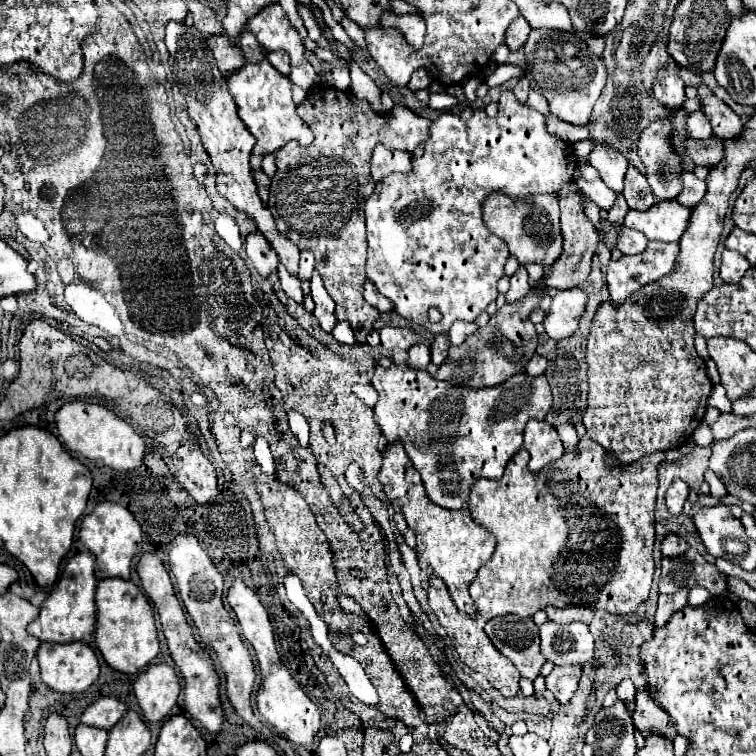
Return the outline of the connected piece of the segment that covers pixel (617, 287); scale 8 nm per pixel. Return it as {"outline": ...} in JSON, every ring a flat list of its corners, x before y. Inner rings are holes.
{"outline":[[648,242,646,250,634,256,622,256,616,262,608,264,606,284,610,292,610,302,618,308,630,296,640,292,642,286,656,282,668,274,678,256,678,242,660,244]]}

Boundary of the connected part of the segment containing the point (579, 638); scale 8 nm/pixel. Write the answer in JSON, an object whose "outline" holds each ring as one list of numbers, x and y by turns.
{"outline":[[544,622,540,626,540,652,556,666,586,664,594,656,594,638,586,624]]}

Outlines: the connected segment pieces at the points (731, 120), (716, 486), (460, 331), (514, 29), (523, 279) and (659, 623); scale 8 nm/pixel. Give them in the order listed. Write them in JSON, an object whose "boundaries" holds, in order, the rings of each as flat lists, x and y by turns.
{"boundaries":[[[710,94,706,98,700,98,700,104,702,104,702,112,708,118,716,136,720,136,720,138,738,136,742,120,726,102,722,102,714,94]],[[706,470,706,472,704,472,704,480,708,482,708,486,710,486,710,494,712,494,712,496,720,498,720,496,724,496,724,494,726,494,724,482,722,482,718,476,714,476,714,472,712,472,712,470]],[[456,322,452,328,450,328,450,332,448,332,448,338,450,338,450,344,452,346,458,346,458,344,462,344,464,342,464,338,466,336,470,336,474,330,476,330,478,326,476,324,464,324,464,322]],[[522,16,518,18,518,20,514,20,512,24,510,24,510,30,508,30,508,34,510,34,510,38,512,40,516,40,516,42,526,42,526,38,528,38,528,34,530,34,530,24,524,20]],[[518,266,514,276,510,278,510,290,506,292,506,302,514,302,520,296,526,296,530,284,528,284,528,272,524,266]],[[674,592,672,596,660,594,658,610,656,610,656,618,654,618,654,628,664,628,668,624,668,620,672,618,672,614,686,606,686,594,688,592]]]}

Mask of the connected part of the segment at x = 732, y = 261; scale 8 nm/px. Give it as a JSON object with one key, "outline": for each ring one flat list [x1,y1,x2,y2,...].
{"outline":[[724,250,722,264,720,264,720,278,724,282,730,282,730,284,740,282,740,278,746,274,748,268,750,268,750,264,742,254,738,254,734,250]]}

